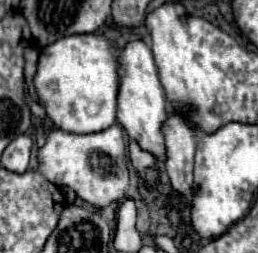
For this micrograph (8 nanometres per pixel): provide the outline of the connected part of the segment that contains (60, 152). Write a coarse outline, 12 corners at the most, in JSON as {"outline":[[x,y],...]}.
{"outline":[[119,126],[51,130],[39,172],[105,208],[127,196]]}

